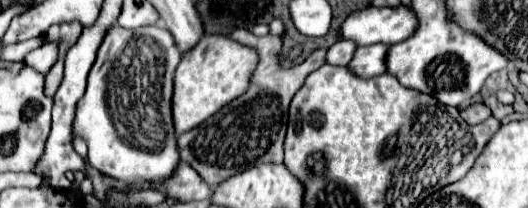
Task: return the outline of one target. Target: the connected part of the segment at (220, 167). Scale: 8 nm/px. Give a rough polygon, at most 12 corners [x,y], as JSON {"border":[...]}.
{"border":[[235,29],[255,49],[249,89],[177,137],[213,187],[283,163],[289,103],[325,49],[279,65],[279,37]]}

